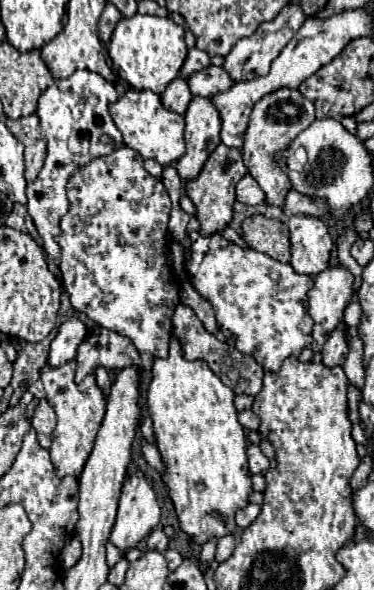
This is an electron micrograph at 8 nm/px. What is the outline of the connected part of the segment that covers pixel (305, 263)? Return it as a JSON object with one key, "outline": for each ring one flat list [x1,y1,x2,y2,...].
{"outline":[[291,216,289,222,291,232,291,266,297,274,317,276,329,266,329,256,333,248,333,240,329,236,327,226,319,218,299,218]]}

